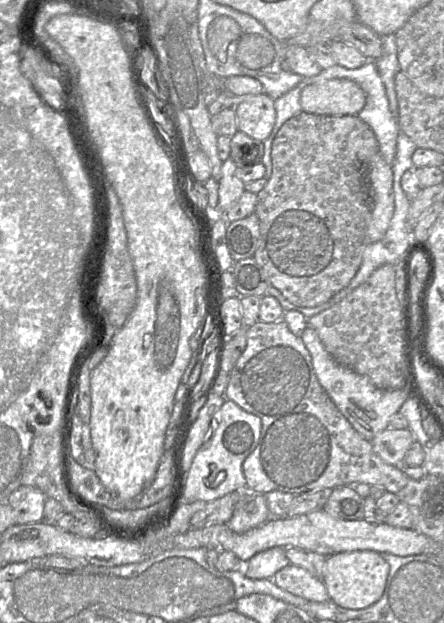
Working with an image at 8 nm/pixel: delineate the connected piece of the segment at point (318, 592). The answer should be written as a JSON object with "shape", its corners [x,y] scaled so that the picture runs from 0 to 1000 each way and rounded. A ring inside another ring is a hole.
{"shape":[[[646,907],[613,931],[631,944],[698,965],[732,966],[743,961],[727,931],[669,907]]]}

